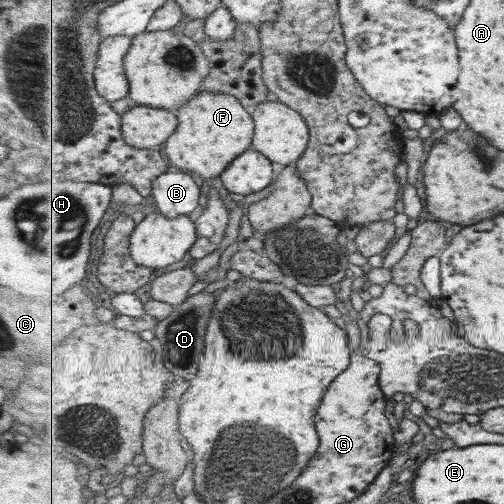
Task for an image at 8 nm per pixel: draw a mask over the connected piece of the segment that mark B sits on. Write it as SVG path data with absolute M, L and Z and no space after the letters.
M171 169L153 182L152 198L155 208L167 218L181 214L195 216L199 208L202 188L192 173Z

